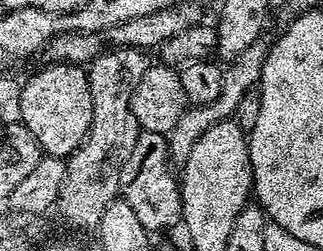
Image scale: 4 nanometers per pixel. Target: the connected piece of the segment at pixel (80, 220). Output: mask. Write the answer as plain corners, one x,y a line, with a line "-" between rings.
132,46
104,49
86,67
89,88
93,96
93,124
86,140
66,159
66,174
54,203
55,212
73,228
94,229
105,208
118,197
121,168
136,146
140,136
137,116
133,116
131,101
141,76
149,65
148,55

